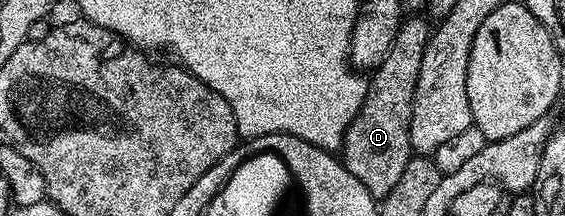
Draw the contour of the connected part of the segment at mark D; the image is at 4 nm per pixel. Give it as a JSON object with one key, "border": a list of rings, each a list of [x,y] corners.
{"border":[[[406,17],[402,21],[399,32],[395,36],[395,44],[391,44],[391,52],[387,52],[387,60],[383,60],[383,64],[379,64],[379,68],[372,71],[368,79],[369,94],[357,118],[351,120],[351,124],[345,130],[345,139],[341,142],[339,157],[344,162],[347,172],[351,172],[351,176],[355,176],[355,180],[359,180],[359,184],[363,184],[367,192],[371,192],[371,196],[378,200],[386,198],[391,188],[395,188],[403,168],[407,168],[411,157],[409,144],[411,108],[415,100],[415,84],[419,80],[419,64],[423,64],[423,52],[429,42],[430,33],[430,23],[425,23],[421,18]]]}

